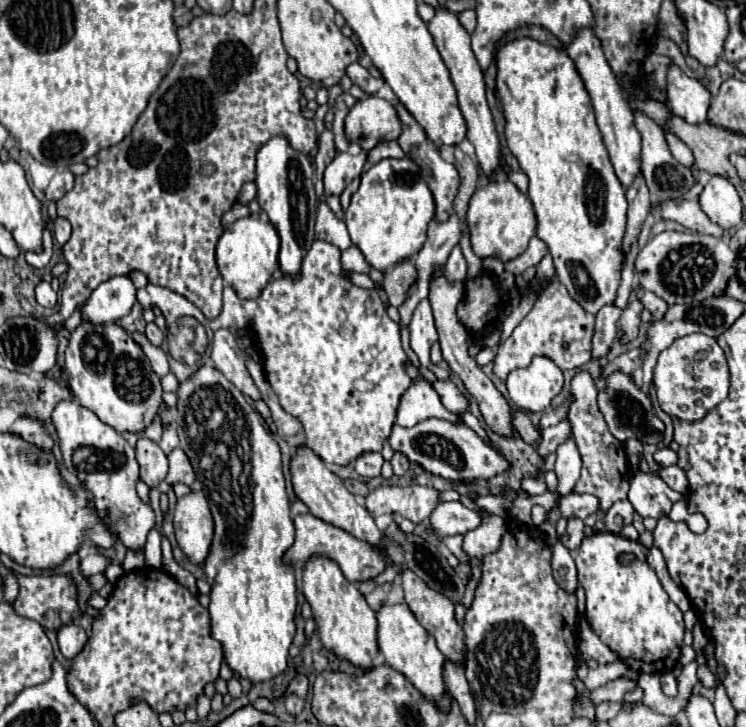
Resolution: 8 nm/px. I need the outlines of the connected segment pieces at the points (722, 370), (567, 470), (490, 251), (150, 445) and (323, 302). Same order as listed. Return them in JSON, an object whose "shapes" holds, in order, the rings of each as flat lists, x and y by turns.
{"shapes":[[[702,333,684,335,658,355,652,383,658,395,658,405,664,413,694,423,698,419,704,419,708,411,712,411,720,401,728,397,730,371,726,355,714,337]],[[570,437,566,443,558,445,558,449,556,449,554,471,558,477,558,493,560,495,572,493,574,483,580,477,580,469,582,469,582,461,578,455,578,447,574,443,574,437]],[[508,179,490,181,484,187,478,187,470,199,466,223,470,231,470,243,478,257,498,257,500,261,510,261,526,251,530,237,534,235,534,209,526,195,518,191]],[[140,437,136,445,136,459,140,465,140,479,148,487,158,487,168,473,168,459,160,445,146,437]],[[314,241,314,245,310,247,310,251,306,253,304,257,304,263,302,263,302,277,298,277,296,281,290,279,290,277,280,277,280,279,274,279,268,283,268,287,262,291,262,295,258,299,240,299,236,295,236,291,232,287,224,287,224,309,222,313,210,321,210,329,220,329,220,327,226,327,230,331,246,331,246,333,254,333,256,337,256,343,262,351,262,363,264,363,264,373,266,373,266,379,268,383,272,385,274,393,278,395,278,401,282,405,282,409,290,415,294,415,296,419,302,421,304,425,304,431,306,431,306,445,326,463,330,465,348,465,352,459,356,459,358,455,366,453,366,451,380,451,384,441,390,437,390,429,396,421,396,409,398,409,398,401,402,397,402,393,410,387,412,379,416,379,420,375,420,371,408,361,404,349,402,349,402,343,400,343,400,325,394,323,388,313,386,313,386,307,384,303,380,301,380,295,376,291,368,291,368,289,360,289,356,285,352,285,344,275,342,275,342,263,340,263,340,249,334,247,332,243,326,243,326,241]]]}

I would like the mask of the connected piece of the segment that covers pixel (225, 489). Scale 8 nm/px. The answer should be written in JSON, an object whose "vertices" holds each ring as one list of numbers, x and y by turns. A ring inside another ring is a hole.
{"vertices":[[202,365,194,375,190,375,190,379,186,379,186,383,180,383,176,395,176,431,180,447,188,455,196,471,196,479,202,483,202,491,210,503,216,525,210,555,204,563,206,581,212,587,208,607,212,635,224,645,224,657,238,677,246,677,252,683,266,681,286,669,288,647,292,645,292,637,296,633,294,567,282,563,282,555,294,543,294,523,290,519,290,501,282,475,280,447,262,427,254,405,246,401,246,397,218,369]]}

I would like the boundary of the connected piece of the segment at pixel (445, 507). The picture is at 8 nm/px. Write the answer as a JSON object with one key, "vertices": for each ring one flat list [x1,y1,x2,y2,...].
{"vertices":[[442,501,430,515,430,527,438,537,464,535,480,525,480,515,464,507,460,501]]}

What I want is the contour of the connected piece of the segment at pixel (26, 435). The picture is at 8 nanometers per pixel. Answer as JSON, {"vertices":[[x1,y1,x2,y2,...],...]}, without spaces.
{"vertices":[[18,417,18,419,10,425,8,433,14,433,14,435,26,439,28,443,34,443,36,447,42,447,42,451,50,451,50,449,52,449,52,443,54,443,54,441,48,437,48,433,44,431,44,427,40,425,40,421,30,419,30,417]]}

